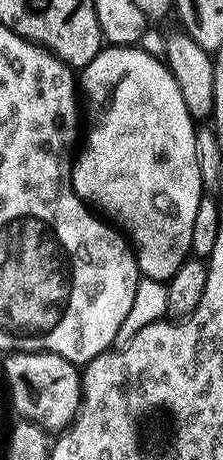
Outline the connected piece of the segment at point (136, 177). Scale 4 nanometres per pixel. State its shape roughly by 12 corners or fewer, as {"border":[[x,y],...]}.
{"border":[[161,57],[80,70],[74,193],[143,278],[191,257],[195,119]]}

